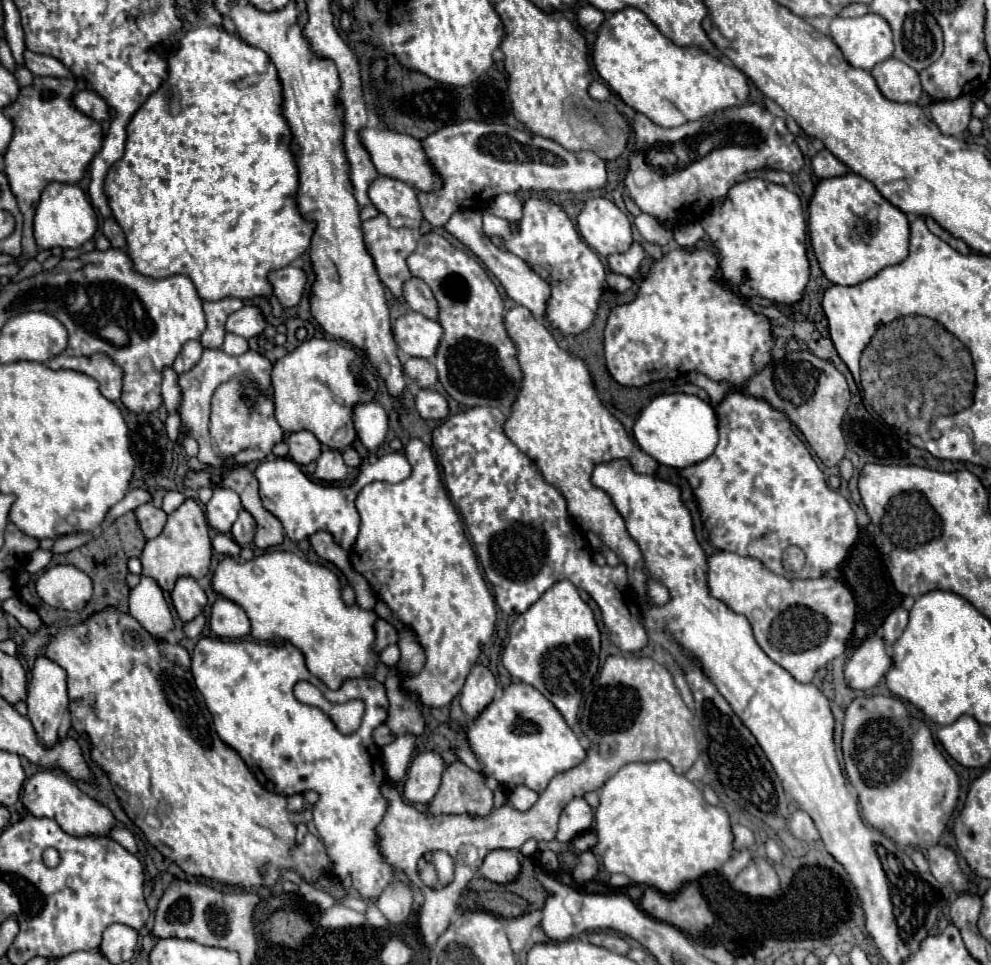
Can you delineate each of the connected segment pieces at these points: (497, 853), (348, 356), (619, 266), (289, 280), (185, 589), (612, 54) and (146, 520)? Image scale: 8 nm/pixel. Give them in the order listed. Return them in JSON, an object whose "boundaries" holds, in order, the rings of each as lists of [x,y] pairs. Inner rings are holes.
{"boundaries":[[[[492,850],[480,866],[480,876],[498,884],[512,882],[518,876],[518,872],[520,862],[516,858],[516,852],[512,850]]],[[[312,338],[304,340],[296,350],[274,362],[272,388],[274,416],[284,432],[308,430],[324,446],[332,450],[346,450],[356,438],[352,406],[358,402],[372,402],[378,384],[354,348],[336,340]]],[[[632,242],[632,246],[624,254],[612,254],[608,258],[608,264],[614,272],[624,276],[634,276],[640,268],[640,262],[644,258],[644,248],[638,242]]],[[[286,266],[280,270],[268,272],[268,282],[272,286],[276,300],[284,308],[290,308],[290,306],[296,306],[302,298],[302,292],[306,286],[306,274],[302,268]]],[[[182,576],[176,580],[176,584],[170,592],[170,598],[172,598],[172,604],[174,604],[180,620],[184,620],[184,622],[198,616],[208,602],[206,594],[198,586],[198,582],[194,578],[188,578],[188,576]]],[[[624,8],[614,14],[608,14],[598,28],[598,36],[592,46],[592,60],[598,74],[612,86],[612,90],[636,112],[646,114],[652,122],[664,128],[680,126],[690,120],[698,120],[706,114],[712,114],[722,108],[740,106],[748,98],[748,82],[746,76],[726,60],[714,58],[706,50],[698,46],[678,46],[646,18],[644,12],[636,8]]],[[[152,504],[138,506],[134,510],[134,514],[136,514],[138,526],[140,526],[140,530],[142,530],[142,534],[144,534],[146,540],[156,538],[162,532],[164,524],[166,524],[166,514],[160,508],[154,508]]]]}

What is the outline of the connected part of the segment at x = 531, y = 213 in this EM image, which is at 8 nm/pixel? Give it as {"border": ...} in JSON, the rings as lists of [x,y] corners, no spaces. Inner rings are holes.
{"border":[[[532,196],[524,202],[522,220],[518,224],[512,224],[504,218],[496,218],[490,212],[484,212],[482,216],[484,234],[498,236],[506,250],[522,258],[540,278],[548,282],[550,296],[546,302],[544,318],[550,322],[550,326],[554,330],[560,330],[562,334],[584,332],[594,320],[594,312],[598,308],[602,292],[608,288],[606,270],[598,254],[576,232],[564,206],[546,198]]]}

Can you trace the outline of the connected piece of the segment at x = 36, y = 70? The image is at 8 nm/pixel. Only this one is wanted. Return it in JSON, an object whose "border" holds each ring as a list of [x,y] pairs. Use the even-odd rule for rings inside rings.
{"border":[[[24,50],[24,66],[34,76],[70,76],[70,70],[52,56]]]}

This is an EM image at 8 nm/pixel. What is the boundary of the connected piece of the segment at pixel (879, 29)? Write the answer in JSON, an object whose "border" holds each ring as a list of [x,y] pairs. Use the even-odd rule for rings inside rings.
{"border":[[[868,12],[868,14],[860,16],[860,18],[842,18],[842,16],[836,16],[830,22],[830,38],[840,48],[842,56],[846,58],[846,62],[850,66],[862,68],[862,70],[872,70],[872,66],[876,66],[878,62],[890,58],[892,52],[894,52],[890,26],[888,26],[888,22],[882,16],[878,16],[874,12]]]}

